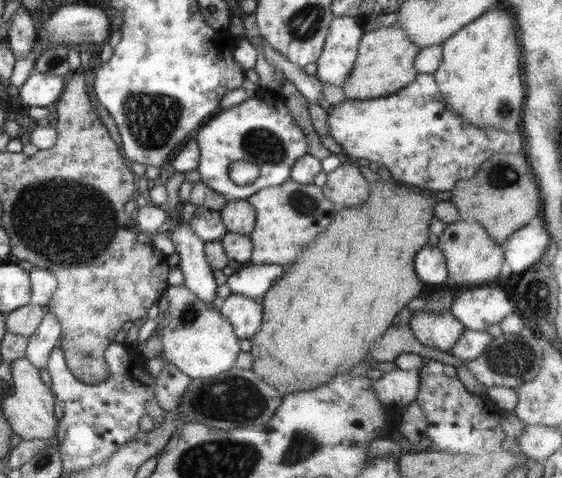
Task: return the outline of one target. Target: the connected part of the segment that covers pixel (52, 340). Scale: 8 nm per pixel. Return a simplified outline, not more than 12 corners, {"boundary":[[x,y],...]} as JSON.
{"boundary":[[48,311],[30,336],[25,358],[41,372],[53,348],[61,326]]}

